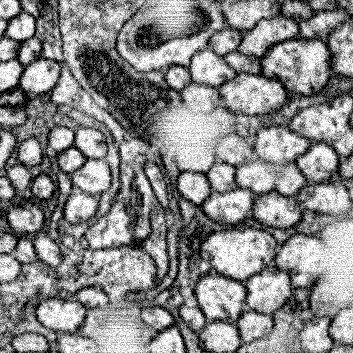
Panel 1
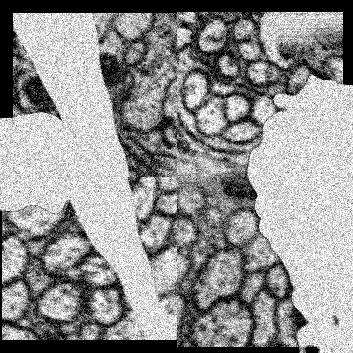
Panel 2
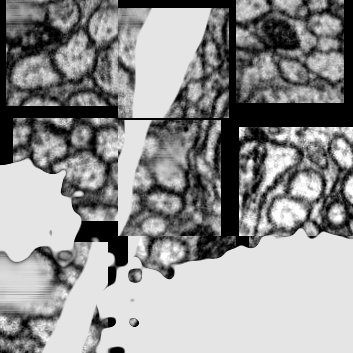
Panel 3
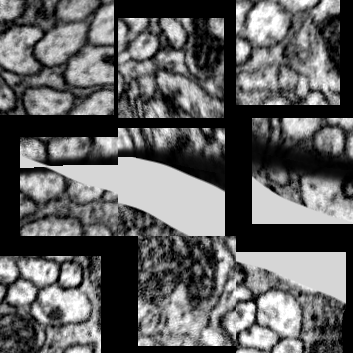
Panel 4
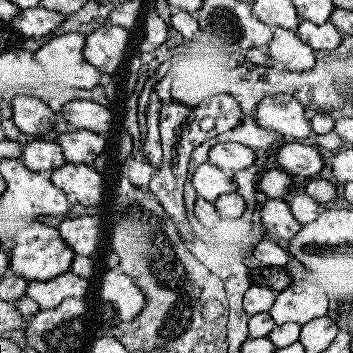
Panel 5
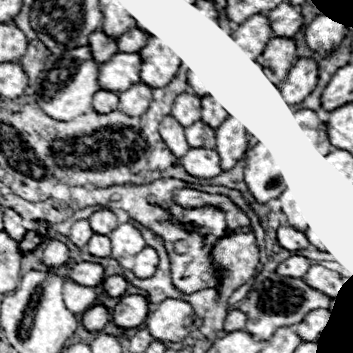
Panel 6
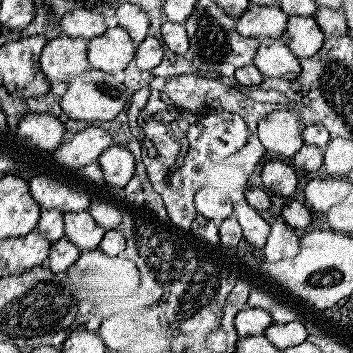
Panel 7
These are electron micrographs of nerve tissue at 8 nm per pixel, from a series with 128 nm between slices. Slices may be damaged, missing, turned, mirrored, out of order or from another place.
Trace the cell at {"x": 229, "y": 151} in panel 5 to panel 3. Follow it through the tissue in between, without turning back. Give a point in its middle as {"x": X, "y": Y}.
{"x": 306, "y": 186}

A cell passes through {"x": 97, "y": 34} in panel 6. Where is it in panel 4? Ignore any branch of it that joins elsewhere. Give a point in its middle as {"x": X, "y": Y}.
{"x": 22, "y": 293}

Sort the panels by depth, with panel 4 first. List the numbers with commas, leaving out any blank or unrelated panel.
4, 7, 6, 5, 2, 1, 3

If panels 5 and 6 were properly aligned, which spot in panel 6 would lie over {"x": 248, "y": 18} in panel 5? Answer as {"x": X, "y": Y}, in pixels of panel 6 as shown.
{"x": 272, "y": 329}

